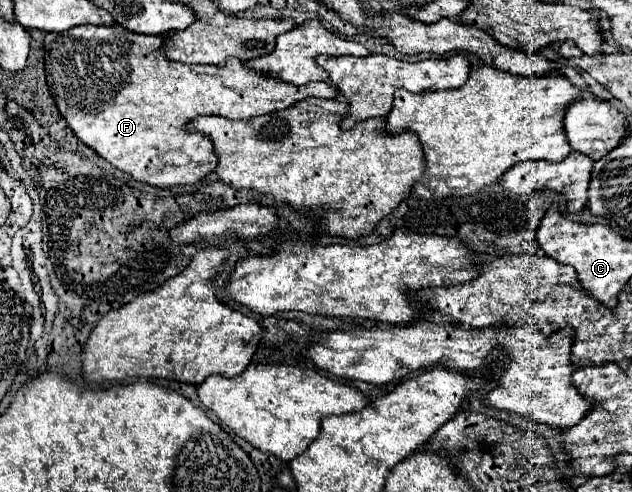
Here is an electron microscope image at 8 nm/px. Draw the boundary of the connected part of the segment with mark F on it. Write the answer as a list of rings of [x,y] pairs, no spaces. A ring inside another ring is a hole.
[[[76,26],[66,32],[48,32],[44,36],[44,66],[46,66],[46,84],[54,96],[54,102],[68,122],[70,130],[78,140],[90,146],[96,154],[108,160],[122,172],[128,172],[134,180],[168,188],[198,184],[206,174],[210,174],[218,158],[212,150],[212,142],[206,136],[188,132],[186,124],[202,114],[216,114],[224,118],[252,118],[260,114],[270,114],[284,110],[294,102],[300,102],[308,96],[316,98],[336,98],[336,88],[326,82],[314,82],[306,86],[286,84],[282,80],[260,76],[242,66],[240,60],[228,60],[224,68],[218,66],[188,66],[180,62],[168,62],[154,56],[154,50],[162,44],[160,36],[136,34],[122,26]],[[108,92],[114,92],[114,98],[108,100]]]

